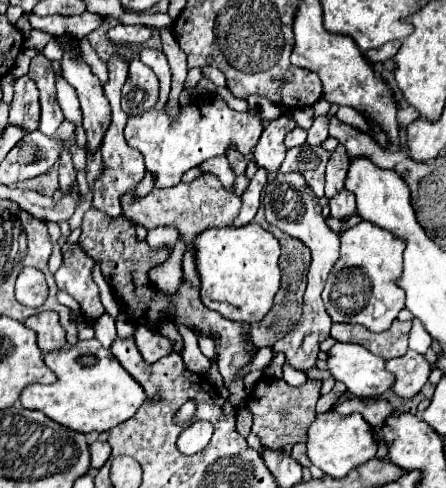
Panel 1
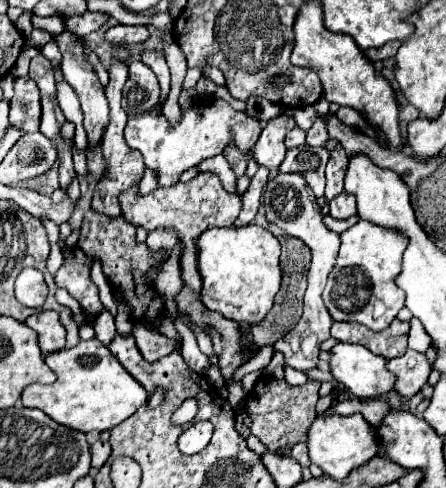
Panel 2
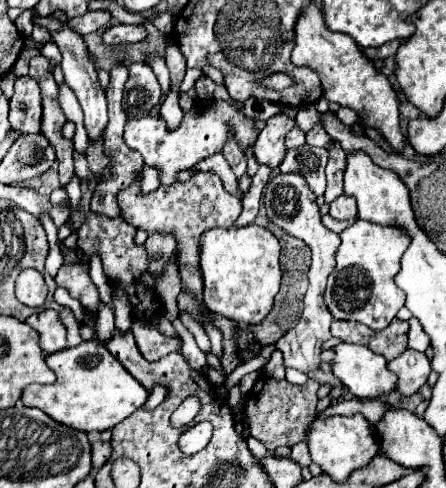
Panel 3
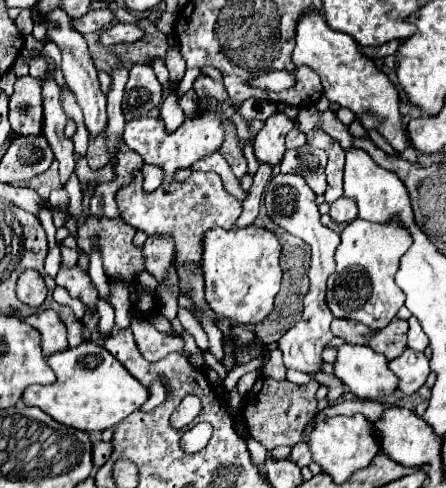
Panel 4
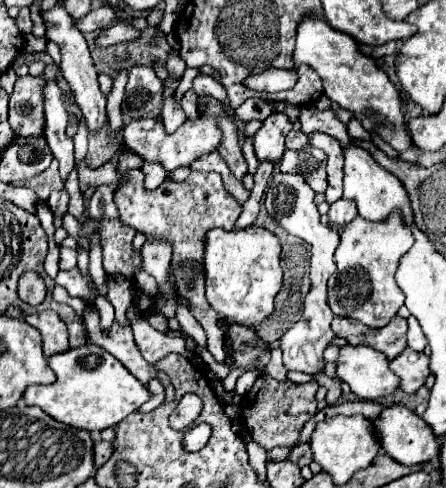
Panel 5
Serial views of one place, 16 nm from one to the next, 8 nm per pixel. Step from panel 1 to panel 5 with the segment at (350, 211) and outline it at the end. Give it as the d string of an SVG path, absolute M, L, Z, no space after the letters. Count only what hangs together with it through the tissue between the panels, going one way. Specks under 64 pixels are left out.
M340 198L338 202L330 204L330 210L328 210L328 218L330 218L330 230L334 232L342 232L356 216L356 204L352 204L352 200L344 200Z

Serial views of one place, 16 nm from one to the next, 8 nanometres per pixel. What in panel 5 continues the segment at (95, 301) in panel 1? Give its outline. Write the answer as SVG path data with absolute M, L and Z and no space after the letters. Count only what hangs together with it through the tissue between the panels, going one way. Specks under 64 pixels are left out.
M78 268L68 270L68 272L58 272L56 276L56 284L60 284L62 288L66 288L66 292L70 296L80 296L86 304L92 304L92 292L88 288L88 280L78 272Z

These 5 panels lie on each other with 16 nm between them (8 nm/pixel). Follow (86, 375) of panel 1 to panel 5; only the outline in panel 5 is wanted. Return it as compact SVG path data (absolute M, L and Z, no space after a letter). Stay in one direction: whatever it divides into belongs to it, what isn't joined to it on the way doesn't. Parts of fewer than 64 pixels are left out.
M84 344L56 354L48 358L48 364L56 374L56 382L50 386L28 386L24 392L24 402L30 406L40 406L52 418L74 428L92 432L116 426L140 404L152 398L152 392L138 378L134 378L124 364L120 364L120 360L94 344Z

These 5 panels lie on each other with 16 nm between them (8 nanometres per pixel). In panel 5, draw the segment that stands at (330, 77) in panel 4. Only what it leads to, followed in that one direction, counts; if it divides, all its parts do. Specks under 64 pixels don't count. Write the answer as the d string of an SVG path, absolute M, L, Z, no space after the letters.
M308 16L298 28L294 62L310 64L324 82L324 94L340 108L352 112L352 116L358 118L364 128L372 128L372 132L390 144L398 154L404 154L406 150L420 154L420 148L414 146L404 120L400 92L390 82L386 72L376 66L376 60L372 56L364 56L358 50L356 40L352 40L348 34L330 28L324 18Z

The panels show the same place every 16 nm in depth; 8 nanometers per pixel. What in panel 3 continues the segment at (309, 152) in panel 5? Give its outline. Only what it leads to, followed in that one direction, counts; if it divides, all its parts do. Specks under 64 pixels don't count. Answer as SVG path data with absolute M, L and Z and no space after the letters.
M304 144L296 150L286 150L280 170L282 172L296 172L296 174L304 176L304 180L314 190L314 194L322 196L326 190L326 174L324 174L326 160L328 160L326 150Z

